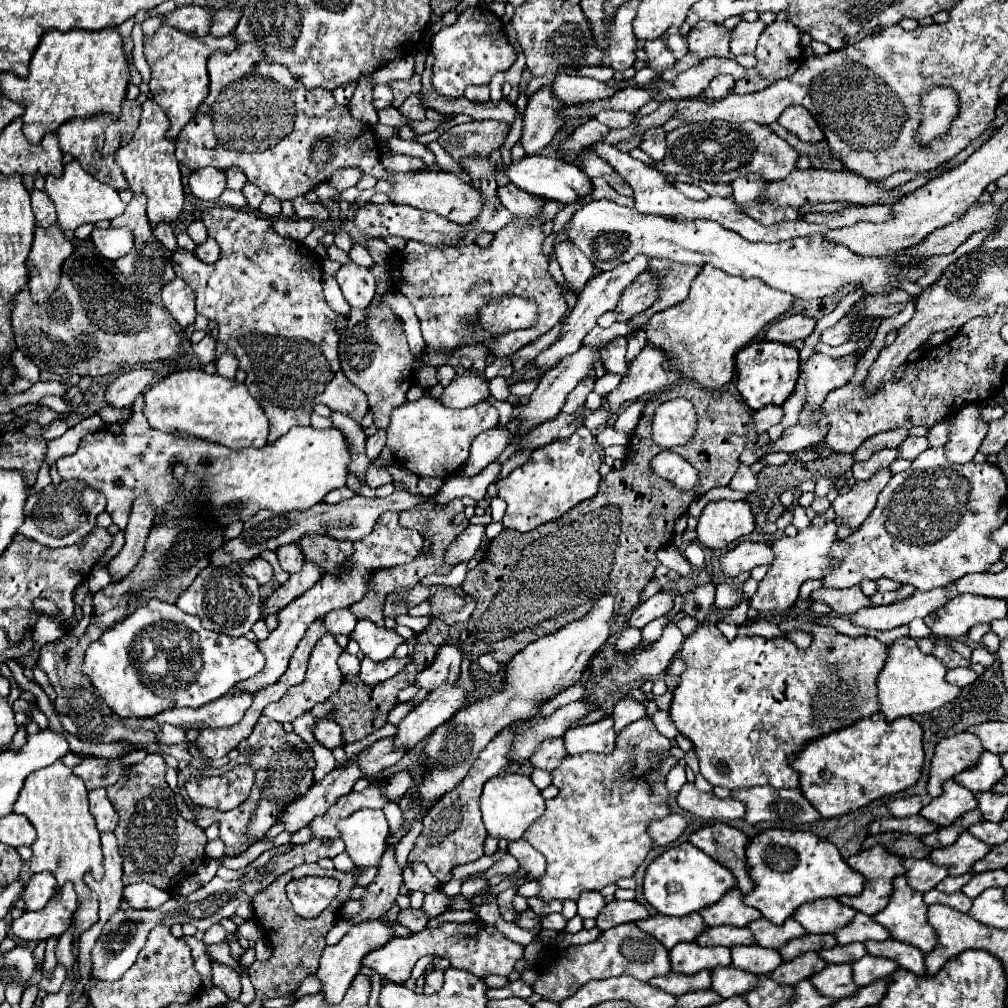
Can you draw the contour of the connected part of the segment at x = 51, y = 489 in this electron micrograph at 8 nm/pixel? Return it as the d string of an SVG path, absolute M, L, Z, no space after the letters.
M63 480L61 484L49 484L37 494L31 494L25 504L25 522L19 532L47 548L63 548L77 544L81 538L91 534L95 518L105 512L105 500L95 488L87 488L83 480Z

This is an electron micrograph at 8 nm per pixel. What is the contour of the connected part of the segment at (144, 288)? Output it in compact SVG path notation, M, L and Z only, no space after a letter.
M133 194L133 198L131 198L131 202L127 204L125 212L123 212L121 216L113 218L113 220L111 220L111 226L115 226L115 228L127 226L127 228L133 230L133 234L135 234L133 252L127 254L127 256L123 256L123 258L119 258L119 260L115 262L115 266L129 278L131 284L135 284L135 286L139 288L143 300L151 300L155 294L161 292L161 286L163 286L165 282L169 282L169 280L175 278L175 272L173 272L173 268L171 268L171 250L163 248L163 246L155 240L155 236L151 234L149 220L147 220L147 216L145 216L145 196Z

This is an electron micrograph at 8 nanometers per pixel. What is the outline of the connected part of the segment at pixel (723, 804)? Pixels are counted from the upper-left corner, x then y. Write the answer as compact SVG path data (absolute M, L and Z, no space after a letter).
M685 784L677 796L677 804L695 816L707 820L733 820L745 816L745 804L733 798L717 798L713 792L699 792L695 784Z

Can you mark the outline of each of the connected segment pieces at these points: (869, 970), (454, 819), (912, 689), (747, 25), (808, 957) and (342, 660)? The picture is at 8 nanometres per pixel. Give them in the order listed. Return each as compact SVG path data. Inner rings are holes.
M865 954L861 960L855 960L851 964L851 968L853 968L855 984L857 986L867 986L867 984L873 984L875 980L889 978L899 966L895 964L895 960Z
M505 728L503 732L499 732L489 744L487 748L481 752L481 756L475 760L471 772L463 778L463 782L453 788L451 792L447 792L425 816L423 816L423 832L419 834L415 848L409 854L409 860L419 860L423 862L433 876L437 876L437 880L441 884L447 884L451 880L449 872L453 866L477 860L483 856L483 842L487 838L487 830L483 828L483 820L481 820L481 812L479 812L479 796L483 790L483 784L505 772L511 764L509 760L509 752L511 752L511 744L517 736L517 730L513 728Z
M905 636L905 638L895 640L889 646L887 664L877 678L881 712L885 714L885 718L895 720L901 716L925 714L925 712L937 710L943 704L949 704L951 700L955 700L961 688L949 684L945 680L945 672L947 672L947 666L941 660L937 660L935 656L923 654L913 638Z
M761 20L757 22L739 22L731 34L731 54L739 56L739 54L749 54L755 52L757 46L757 38L761 34L761 30L765 28L765 24Z
M807 952L803 956L799 956L797 960L791 962L783 962L779 968L775 968L771 972L771 978L779 984L797 984L799 980L811 978L813 974L821 972L821 968L825 968L827 962L817 954L817 952Z
M343 652L339 656L339 668L341 672L347 676L347 674L357 674L359 672L359 658L357 656L351 656L349 652Z

